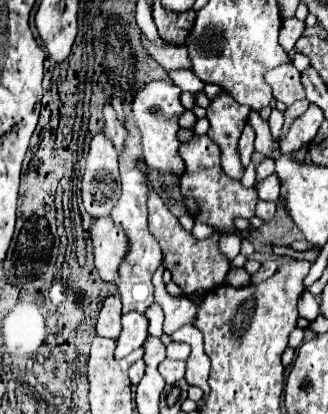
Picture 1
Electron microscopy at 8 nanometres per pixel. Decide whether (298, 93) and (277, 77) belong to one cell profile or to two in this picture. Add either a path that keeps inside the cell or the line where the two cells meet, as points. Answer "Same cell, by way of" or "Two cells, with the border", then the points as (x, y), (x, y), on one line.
Same cell, by way of (290, 83)

